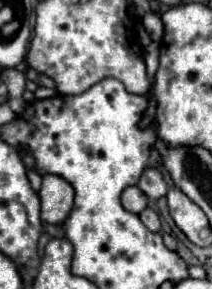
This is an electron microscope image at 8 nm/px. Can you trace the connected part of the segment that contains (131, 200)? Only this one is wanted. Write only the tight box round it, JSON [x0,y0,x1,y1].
[122,186,148,214]

